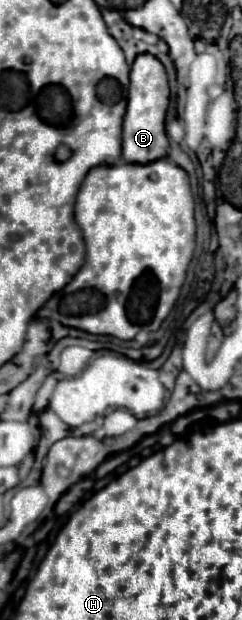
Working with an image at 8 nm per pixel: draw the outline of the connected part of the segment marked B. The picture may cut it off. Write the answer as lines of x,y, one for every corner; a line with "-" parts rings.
139,54
131,66
129,104
123,120
123,158
127,162
147,164
167,154
167,136
165,136
167,106
169,106
169,86
163,64
153,54

